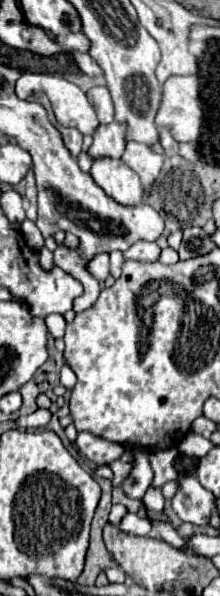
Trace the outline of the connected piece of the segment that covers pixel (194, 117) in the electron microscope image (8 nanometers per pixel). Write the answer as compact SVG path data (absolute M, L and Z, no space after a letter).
M175 75L163 85L159 113L155 115L157 127L171 127L175 141L195 143L201 133L203 105L197 75Z

